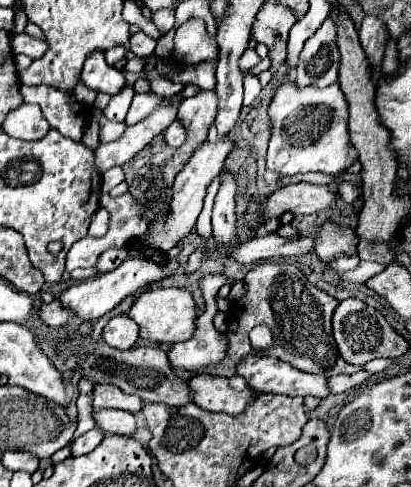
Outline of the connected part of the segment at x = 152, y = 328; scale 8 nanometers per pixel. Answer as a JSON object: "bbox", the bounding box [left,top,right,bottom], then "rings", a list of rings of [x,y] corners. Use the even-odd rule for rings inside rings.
{"bbox":[127,287,197,345],"rings":[[[163,287],[147,289],[145,293],[141,293],[127,315],[139,325],[139,335],[143,339],[163,345],[187,341],[195,331],[195,319],[197,319],[195,301],[187,289],[163,289]]]}

